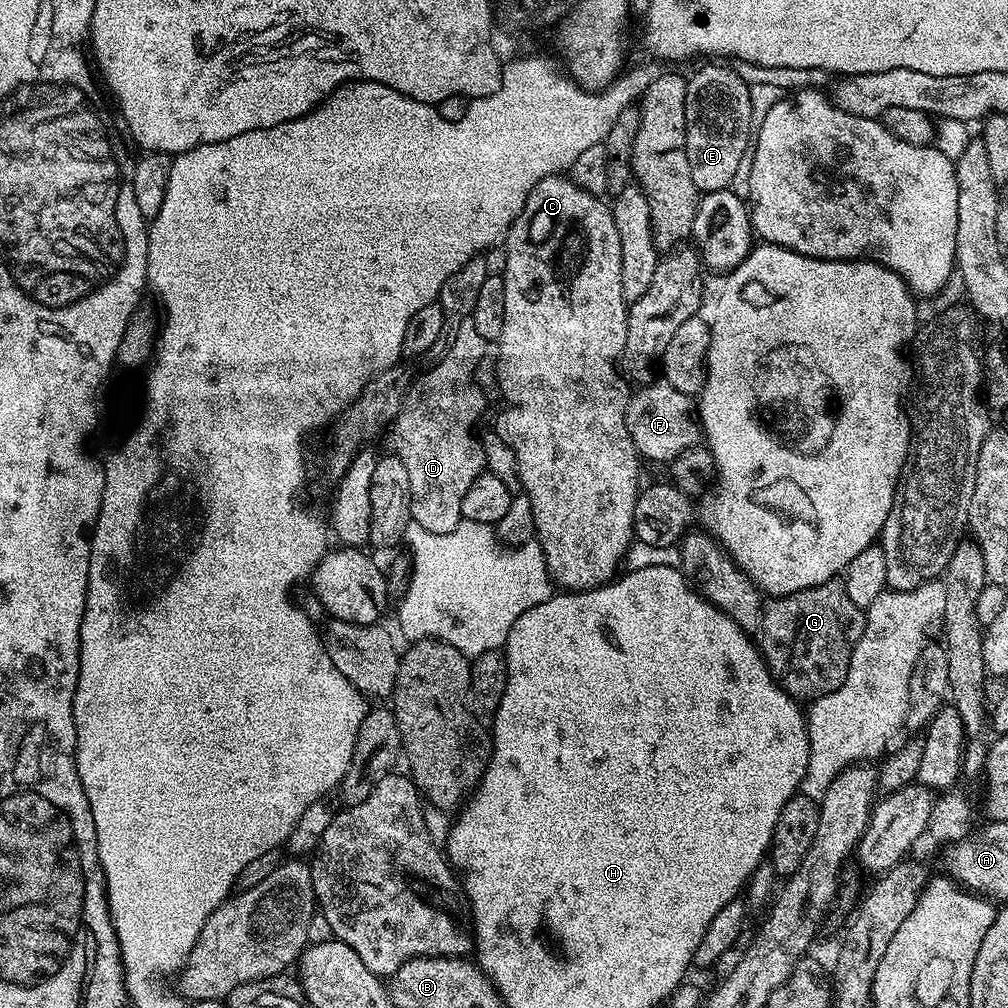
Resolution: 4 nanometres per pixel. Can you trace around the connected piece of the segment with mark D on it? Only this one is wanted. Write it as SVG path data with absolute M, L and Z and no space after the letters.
M469 318L455 325L456 337L452 345L444 352L444 357L436 364L436 369L420 381L413 379L409 386L405 401L402 402L396 419L390 425L394 454L402 458L406 466L406 474L410 477L410 510L411 523L422 526L422 530L430 530L430 534L450 534L460 525L462 519L462 498L466 498L466 490L470 490L470 482L485 471L484 446L481 437L476 436L476 423L484 412L486 394L476 384L476 367L478 362L486 358L484 352L490 348L489 341L474 330L474 322Z

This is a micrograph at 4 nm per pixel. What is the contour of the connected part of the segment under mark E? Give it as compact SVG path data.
M723 63L705 64L708 64L705 68L700 68L693 76L687 77L684 99L686 158L690 162L690 178L694 178L694 186L700 194L727 189L739 172L741 175L750 148L750 133L754 128L753 89L736 70L723 68L720 65Z

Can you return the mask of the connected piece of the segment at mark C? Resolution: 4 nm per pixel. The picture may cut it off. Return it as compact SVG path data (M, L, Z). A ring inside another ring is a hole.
M564 174L559 176L547 176L538 182L538 186L534 186L534 190L530 190L530 194L526 198L526 206L522 206L522 210L518 214L518 218L514 218L514 222L510 226L506 237L506 243L503 245L504 251L504 269L502 275L504 277L504 289L506 290L506 318L502 326L502 334L498 341L500 347L500 356L495 357L496 361L496 378L498 381L499 395L504 395L504 400L509 404L509 408L497 418L494 424L494 430L502 438L502 442L506 442L506 446L510 446L510 450L514 450L514 458L516 459L516 473L520 479L520 488L530 498L530 510L534 510L534 530L536 535L534 537L535 543L542 546L542 554L546 558L546 566L548 573L552 575L553 585L559 586L561 589L570 592L584 592L587 588L601 588L603 584L609 583L621 571L622 561L627 557L628 547L634 543L634 533L636 527L634 526L634 510L636 509L636 500L641 494L642 483L640 484L640 464L642 465L642 457L637 452L634 442L630 438L630 430L628 423L624 417L625 411L628 406L628 397L630 395L630 384L627 379L622 375L618 365L620 362L620 355L624 352L626 346L626 326L628 325L628 309L629 303L625 300L622 294L622 242L618 242L618 228L614 226L614 218L612 217L611 207L607 203L603 204L600 201L601 197L595 192L588 192L585 188L578 186Z

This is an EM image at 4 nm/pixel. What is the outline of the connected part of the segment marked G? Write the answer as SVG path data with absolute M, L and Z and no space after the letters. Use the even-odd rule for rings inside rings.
M843 579L828 580L789 596L774 596L763 605L758 647L773 680L797 702L811 702L838 690L846 682L852 651L862 638L865 613L846 594Z

